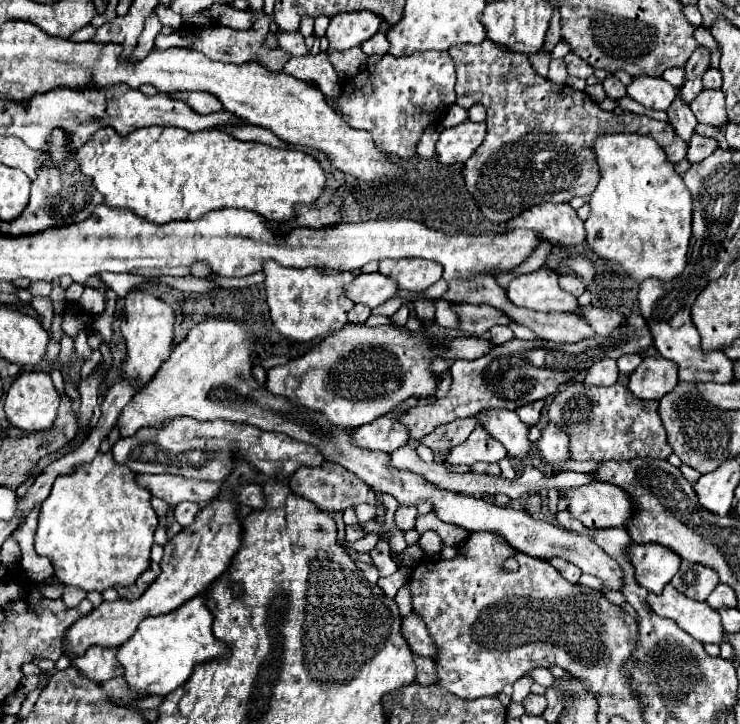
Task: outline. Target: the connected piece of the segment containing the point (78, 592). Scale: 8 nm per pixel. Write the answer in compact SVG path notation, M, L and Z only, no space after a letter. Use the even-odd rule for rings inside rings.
M65 587L63 591L63 601L67 607L77 607L87 593L83 593L83 589L75 589L75 587Z

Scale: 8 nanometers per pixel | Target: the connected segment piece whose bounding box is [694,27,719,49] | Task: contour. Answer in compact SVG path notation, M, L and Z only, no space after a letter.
M697 27L697 29L695 29L694 38L697 39L699 45L705 45L705 47L709 47L709 49L719 49L719 45L715 43L715 39L711 37L711 31L707 33L707 31L703 31L703 27Z

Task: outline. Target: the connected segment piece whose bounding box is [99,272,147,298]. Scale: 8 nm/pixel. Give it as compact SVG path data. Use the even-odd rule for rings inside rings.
M103 272L99 276L103 283L120 298L125 297L132 287L147 281L144 277L132 273Z

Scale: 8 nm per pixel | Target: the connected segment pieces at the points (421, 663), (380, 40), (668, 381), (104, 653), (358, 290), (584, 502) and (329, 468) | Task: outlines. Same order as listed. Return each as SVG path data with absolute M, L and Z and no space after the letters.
M415 655L413 661L415 661L415 667L417 667L415 683L419 683L419 685L435 683L435 679L437 679L435 677L435 661L431 661L427 657L419 657L419 655Z
M379 31L379 33L375 33L371 39L367 39L367 41L361 45L361 49L363 49L363 53L365 53L367 57L369 57L369 55L375 55L375 53L385 55L385 53L389 51L389 41L387 41L385 33Z
M643 357L643 363L629 375L629 391L639 399L661 399L677 385L677 365L665 357Z
M89 647L85 655L73 657L71 661L73 667L81 669L81 675L95 681L103 683L113 677L121 677L123 667L115 659L115 649L105 649L105 647Z
M361 273L345 289L345 295L353 303L363 303L363 305L369 305L373 309L373 307L383 305L387 299L397 297L397 295L403 297L405 293L399 291L395 281L391 281L389 277L385 277L381 273Z
M595 481L595 485L565 489L561 495L569 501L571 517L579 519L587 529L623 527L633 515L631 497L611 483Z
M323 463L319 467L301 467L291 475L289 485L291 485L293 493L307 497L319 509L329 511L329 513L331 511L345 511L347 507L353 507L353 505L359 505L359 503L375 505L375 501L377 501L375 491L367 483L359 481L359 477L355 477L353 473L349 473L347 469L343 469L337 463Z

